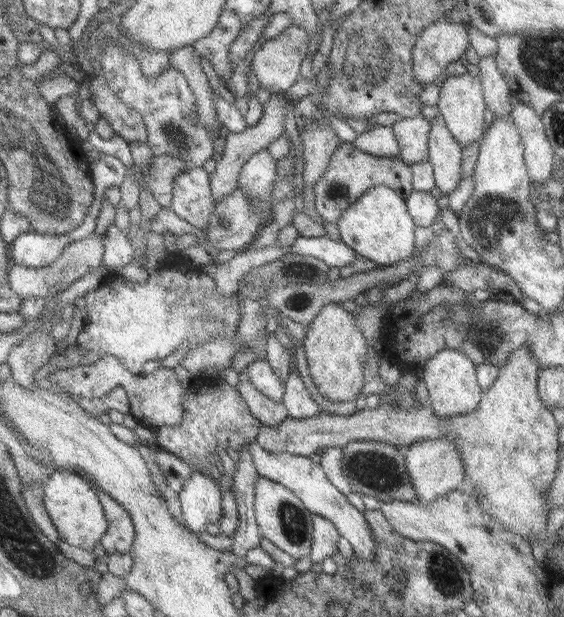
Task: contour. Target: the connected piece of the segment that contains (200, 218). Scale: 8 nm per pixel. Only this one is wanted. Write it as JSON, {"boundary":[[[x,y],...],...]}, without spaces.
{"boundary":[[[191,167],[178,175],[173,186],[170,208],[179,218],[201,231],[209,226],[211,214],[216,207],[210,178],[211,174],[203,167]]]}

